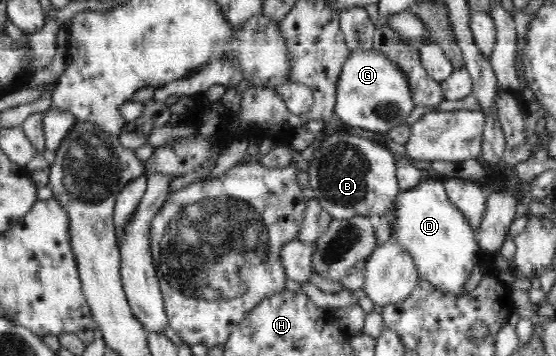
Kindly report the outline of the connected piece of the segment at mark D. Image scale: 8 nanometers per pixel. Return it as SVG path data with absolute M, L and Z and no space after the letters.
M427 179L407 191L399 191L391 209L395 212L392 241L411 254L419 277L431 282L437 291L449 298L464 297L465 285L481 249L477 231L473 230L467 216L451 203L443 182Z

